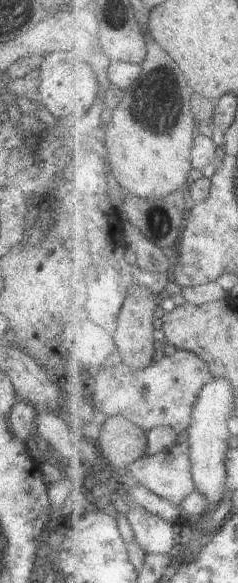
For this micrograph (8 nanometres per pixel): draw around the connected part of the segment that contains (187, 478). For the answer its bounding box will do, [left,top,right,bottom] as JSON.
[128,444,198,508]

